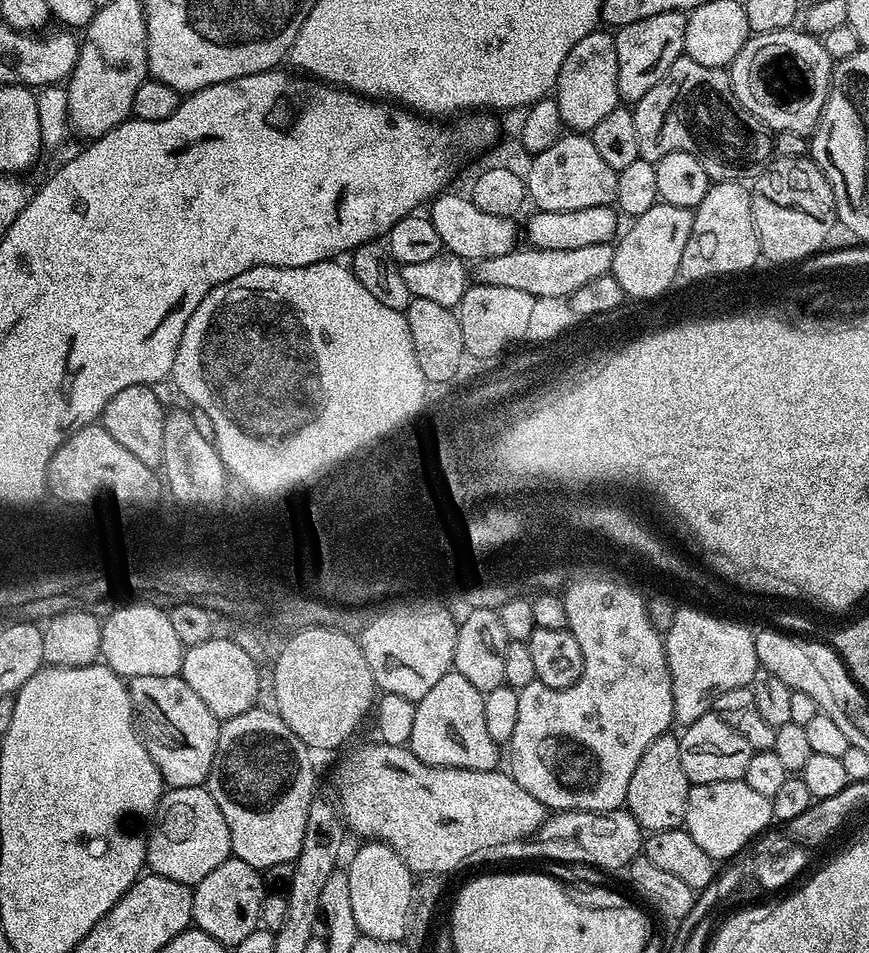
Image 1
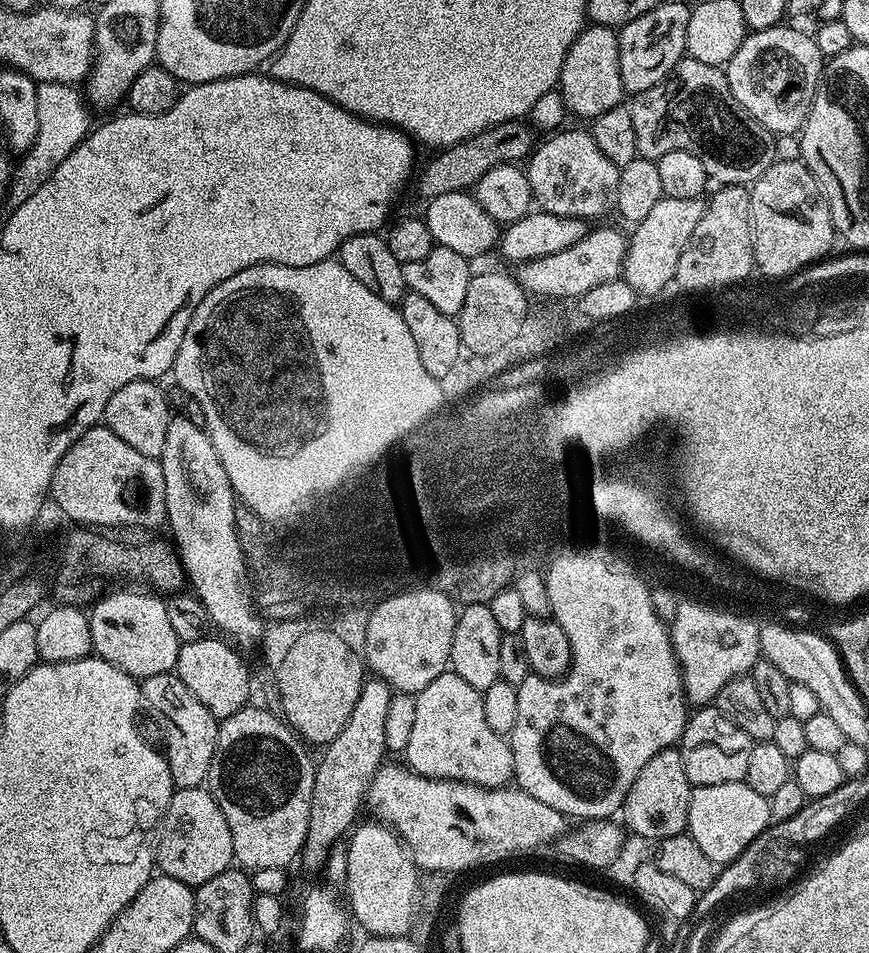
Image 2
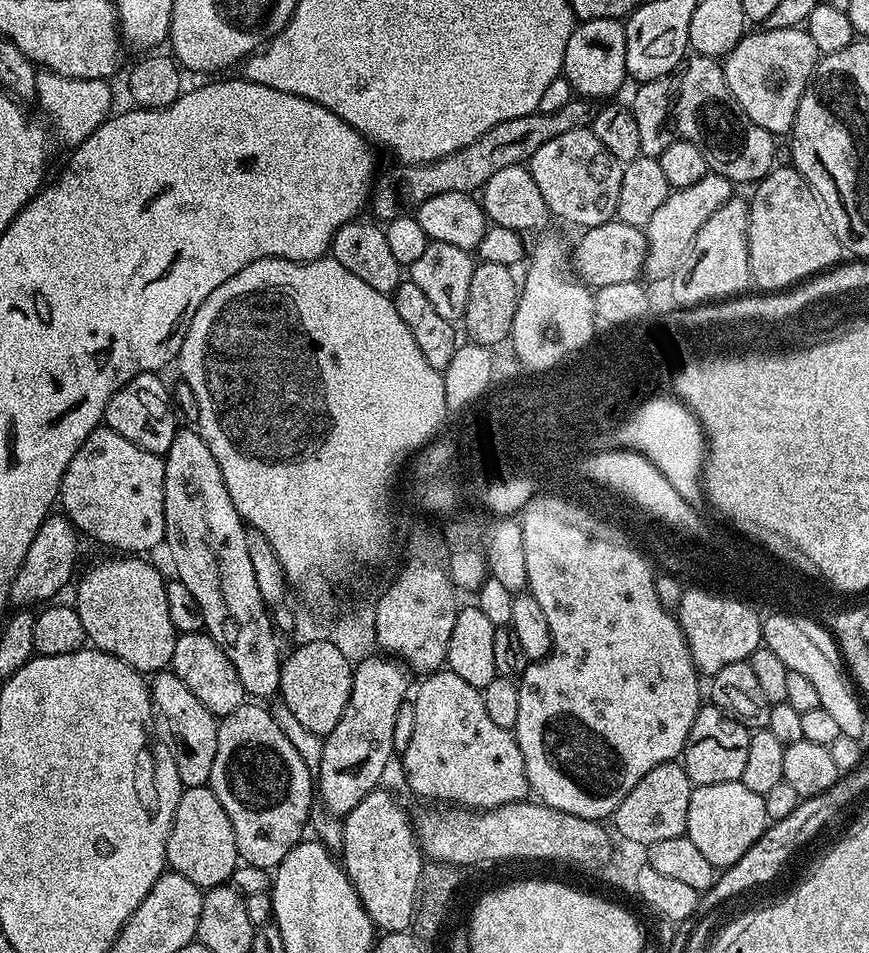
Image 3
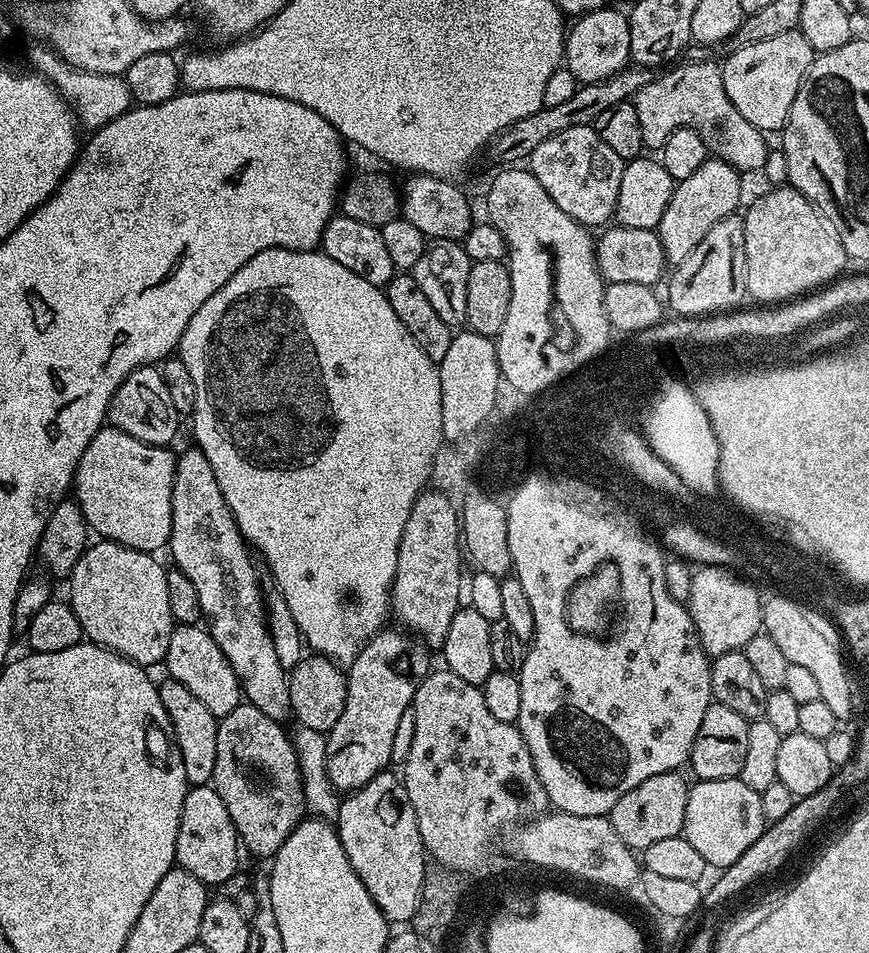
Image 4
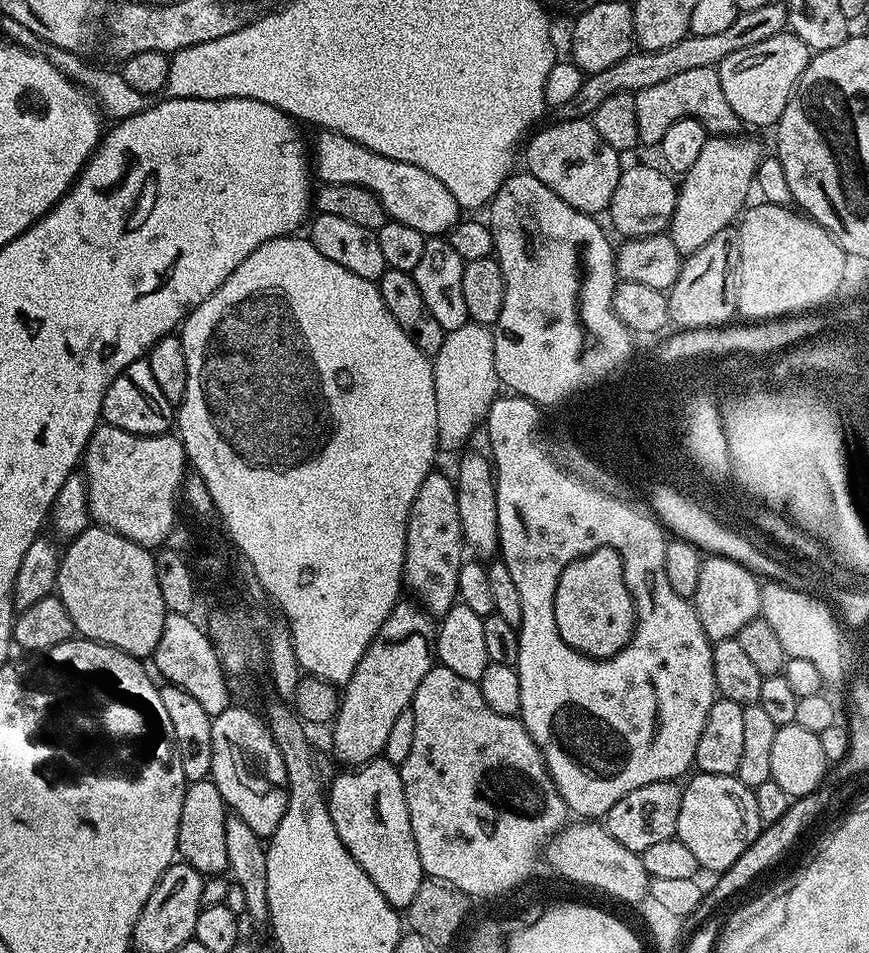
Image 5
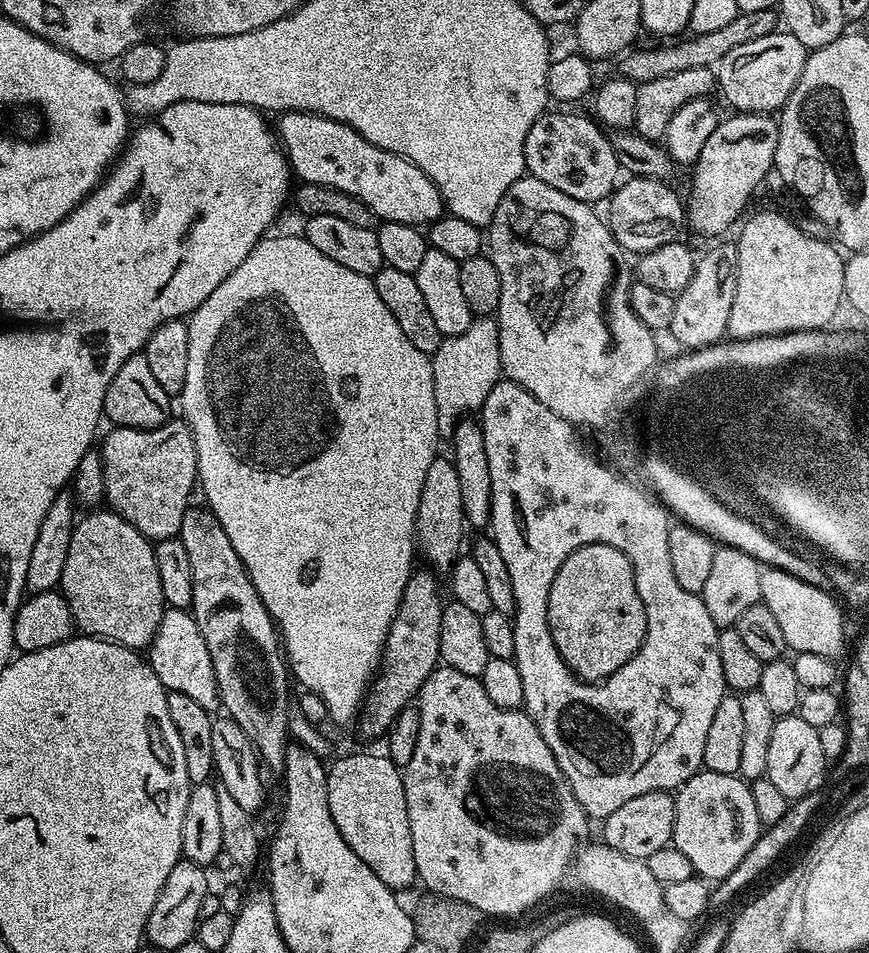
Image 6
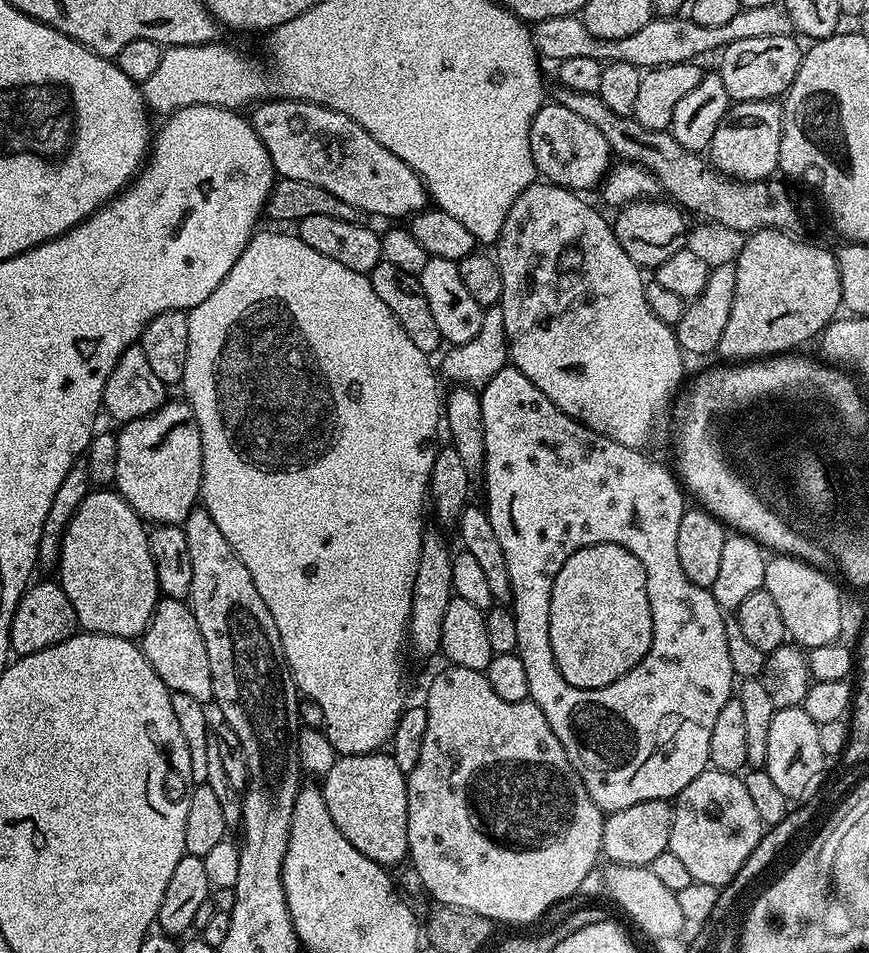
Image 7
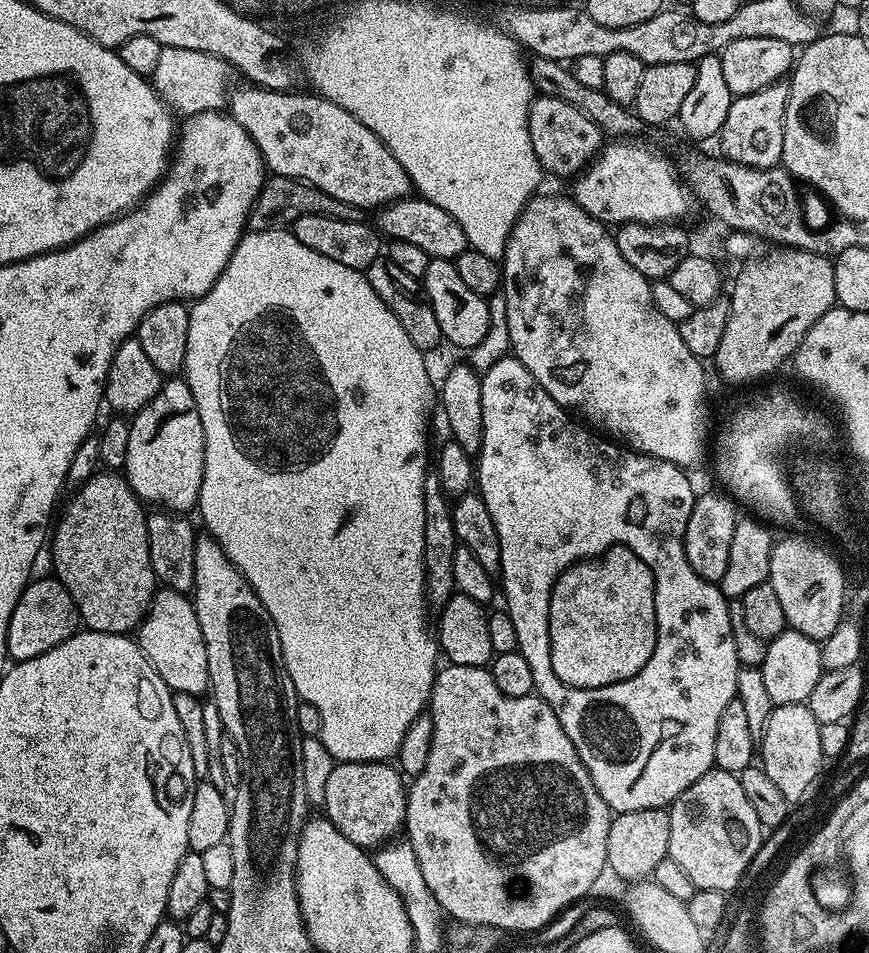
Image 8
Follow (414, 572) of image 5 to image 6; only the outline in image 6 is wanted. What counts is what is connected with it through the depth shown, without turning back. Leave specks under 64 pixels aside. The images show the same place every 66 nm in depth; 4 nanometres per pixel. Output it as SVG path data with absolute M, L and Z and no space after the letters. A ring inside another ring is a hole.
M438 458L430 462L430 470L426 470L426 482L422 482L420 505L416 515L416 543L421 557L425 556L427 563L433 569L451 569L460 559L462 549L460 543L464 540L466 521L462 510L462 489L458 483L458 470L451 459Z

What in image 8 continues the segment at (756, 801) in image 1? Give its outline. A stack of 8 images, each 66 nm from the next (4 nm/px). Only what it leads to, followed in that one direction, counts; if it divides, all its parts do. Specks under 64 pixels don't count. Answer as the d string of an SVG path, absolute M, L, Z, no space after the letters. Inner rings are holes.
M718 767L702 774L694 786L685 790L668 808L670 818L670 846L668 859L678 862L678 866L690 877L690 882L698 890L718 890L725 894L741 887L745 873L752 867L752 859L758 854L760 843L764 841L766 829L758 822L758 814L750 806L742 791L742 782L734 772L723 772Z

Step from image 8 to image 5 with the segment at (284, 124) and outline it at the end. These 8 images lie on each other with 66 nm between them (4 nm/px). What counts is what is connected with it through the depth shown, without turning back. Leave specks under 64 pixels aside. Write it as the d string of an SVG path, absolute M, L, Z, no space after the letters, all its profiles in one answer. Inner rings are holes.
M320 130L316 134L316 145L310 148L310 160L315 175L320 175L319 179L323 183L357 184L370 190L378 202L382 202L389 220L402 222L402 226L411 226L425 238L443 237L451 232L454 225L460 223L462 209L454 194L450 194L450 190L446 190L446 186L442 186L434 174L426 174L426 170L410 166L410 162L398 162L382 154L374 154L374 150L336 132Z

